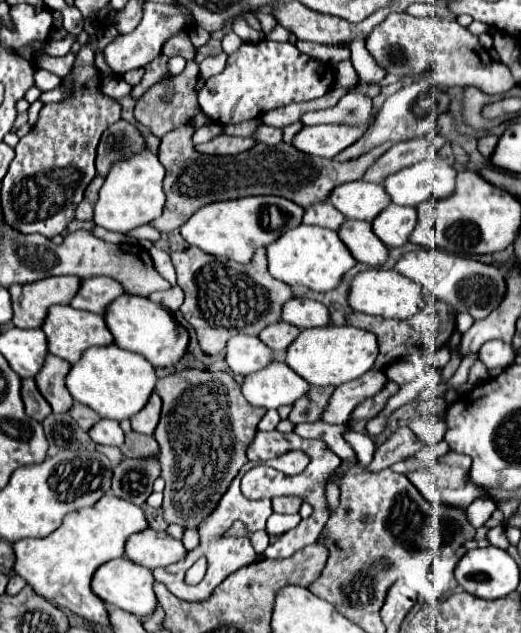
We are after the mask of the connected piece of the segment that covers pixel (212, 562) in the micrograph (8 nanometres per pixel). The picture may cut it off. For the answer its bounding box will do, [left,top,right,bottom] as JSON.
[153,461,273,601]

